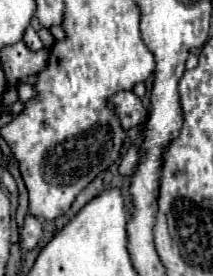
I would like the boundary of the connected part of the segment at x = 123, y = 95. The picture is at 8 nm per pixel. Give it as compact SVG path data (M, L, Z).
M120 91L112 95L108 99L108 107L118 115L120 125L124 129L142 127L148 117L148 109L142 105L142 101L132 91Z

